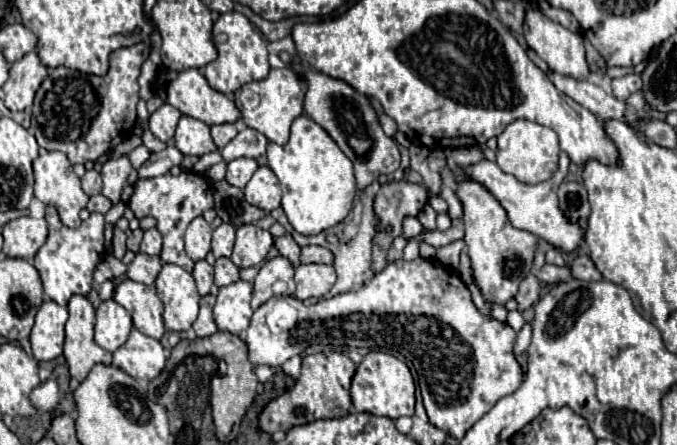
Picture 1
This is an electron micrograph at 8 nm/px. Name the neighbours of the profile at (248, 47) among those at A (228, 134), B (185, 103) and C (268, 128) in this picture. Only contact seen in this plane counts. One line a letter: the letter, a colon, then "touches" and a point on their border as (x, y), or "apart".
A: apart
B: touches (212, 86)
C: touches (252, 80)

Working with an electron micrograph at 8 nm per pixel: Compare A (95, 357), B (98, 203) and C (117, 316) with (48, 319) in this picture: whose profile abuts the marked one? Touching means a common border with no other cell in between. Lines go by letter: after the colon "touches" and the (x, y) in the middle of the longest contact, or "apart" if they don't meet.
A: touches (64, 329)
B: apart
C: apart

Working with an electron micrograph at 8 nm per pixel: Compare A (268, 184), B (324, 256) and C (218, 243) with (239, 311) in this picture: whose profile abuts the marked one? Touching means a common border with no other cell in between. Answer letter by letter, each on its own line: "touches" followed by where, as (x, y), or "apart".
A: apart
B: apart
C: apart

